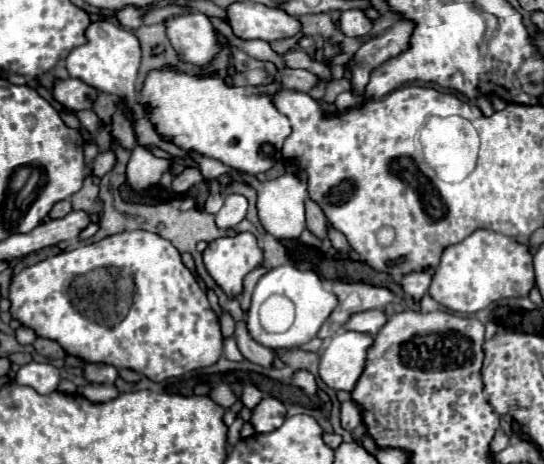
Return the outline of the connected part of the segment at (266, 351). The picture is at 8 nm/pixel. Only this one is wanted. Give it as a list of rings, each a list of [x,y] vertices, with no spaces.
[[[239,321],[235,325],[235,339],[237,339],[237,345],[239,345],[239,351],[243,353],[245,359],[249,359],[251,363],[257,363],[261,367],[273,367],[273,351],[269,347],[263,347],[259,343],[255,343],[249,333],[247,333],[247,327],[245,327],[245,321]]]

